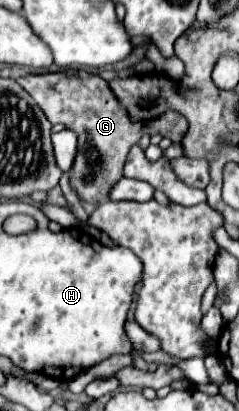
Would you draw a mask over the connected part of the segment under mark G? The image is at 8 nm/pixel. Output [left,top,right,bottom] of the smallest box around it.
[16,68,188,204]

